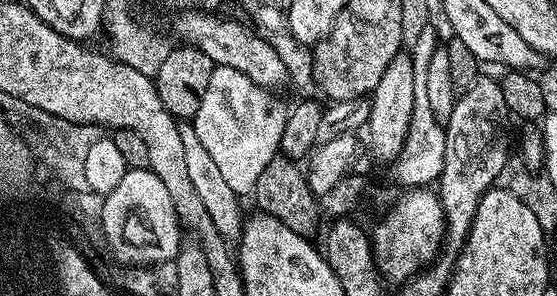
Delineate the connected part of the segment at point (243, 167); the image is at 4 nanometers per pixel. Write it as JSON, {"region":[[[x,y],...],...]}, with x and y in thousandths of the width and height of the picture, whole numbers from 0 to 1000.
{"region":[[[406,220],[388,223],[379,253],[379,280],[372,280],[372,307],[364,307],[364,348],[357,348],[357,375],[343,399],[350,456],[364,480],[364,497],[379,520],[379,541],[393,564],[400,605],[429,659],[452,655],[461,632],[465,591],[479,551],[499,527],[508,436],[515,385],[515,355],[503,341],[496,311],[474,301],[458,284],[436,240],[422,240]]]}

